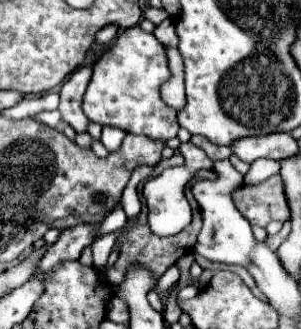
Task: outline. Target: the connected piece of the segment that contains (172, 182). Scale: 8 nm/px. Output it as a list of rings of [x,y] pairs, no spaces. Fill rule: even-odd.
[[[181,143],[179,153],[185,159],[183,167],[169,167],[169,169],[165,169],[161,175],[151,177],[145,183],[145,187],[143,187],[143,195],[145,195],[147,209],[149,209],[149,213],[147,213],[149,227],[159,237],[177,235],[179,231],[183,231],[191,223],[191,207],[189,207],[189,201],[183,195],[183,187],[189,183],[189,179],[193,177],[195,171],[199,171],[199,169],[213,169],[213,161],[201,149],[197,149],[193,143]]]

